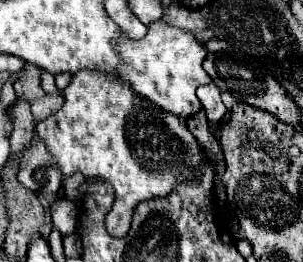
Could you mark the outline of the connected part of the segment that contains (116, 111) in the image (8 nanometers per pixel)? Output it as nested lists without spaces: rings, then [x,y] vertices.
[[[81,70],[73,74],[69,86],[63,90],[63,98],[65,98],[65,104],[61,106],[61,112],[51,114],[49,118],[37,124],[35,128],[37,136],[45,142],[47,150],[55,156],[63,172],[63,178],[71,176],[73,172],[81,172],[85,178],[99,178],[113,186],[115,204],[109,210],[105,222],[109,234],[117,238],[127,235],[133,208],[141,200],[169,194],[177,182],[183,182],[185,178],[193,178],[199,166],[205,164],[205,156],[197,140],[187,130],[181,118],[167,114],[159,110],[155,104],[139,98],[137,94],[129,90],[127,82],[123,82],[121,78],[115,78],[113,74],[107,74],[101,70]]]

